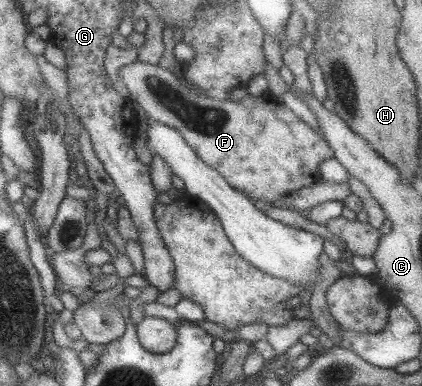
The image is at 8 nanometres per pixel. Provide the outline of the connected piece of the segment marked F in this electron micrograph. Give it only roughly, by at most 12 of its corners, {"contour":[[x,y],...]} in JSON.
{"contour":[[136,59],[119,80],[253,202],[318,179],[333,157],[268,91],[190,92]]}

